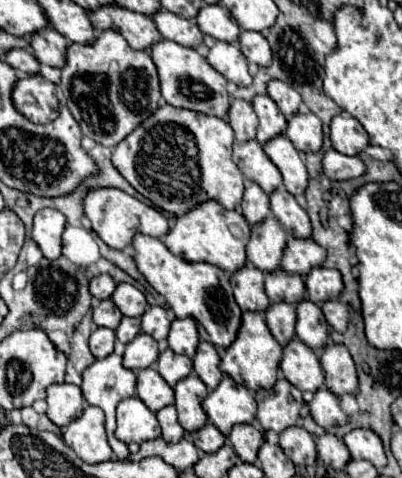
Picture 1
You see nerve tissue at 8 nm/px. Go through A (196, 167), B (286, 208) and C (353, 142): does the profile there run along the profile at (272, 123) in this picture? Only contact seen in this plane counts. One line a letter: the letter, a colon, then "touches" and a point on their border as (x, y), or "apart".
A: apart
B: apart
C: apart

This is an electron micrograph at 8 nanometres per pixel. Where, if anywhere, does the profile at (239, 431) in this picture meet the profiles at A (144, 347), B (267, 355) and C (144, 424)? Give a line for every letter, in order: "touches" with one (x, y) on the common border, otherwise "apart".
A: apart
B: apart
C: apart

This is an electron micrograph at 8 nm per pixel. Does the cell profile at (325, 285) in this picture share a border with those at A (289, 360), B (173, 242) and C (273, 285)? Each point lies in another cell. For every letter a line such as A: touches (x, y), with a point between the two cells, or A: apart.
A: apart
B: apart
C: touches (305, 287)

